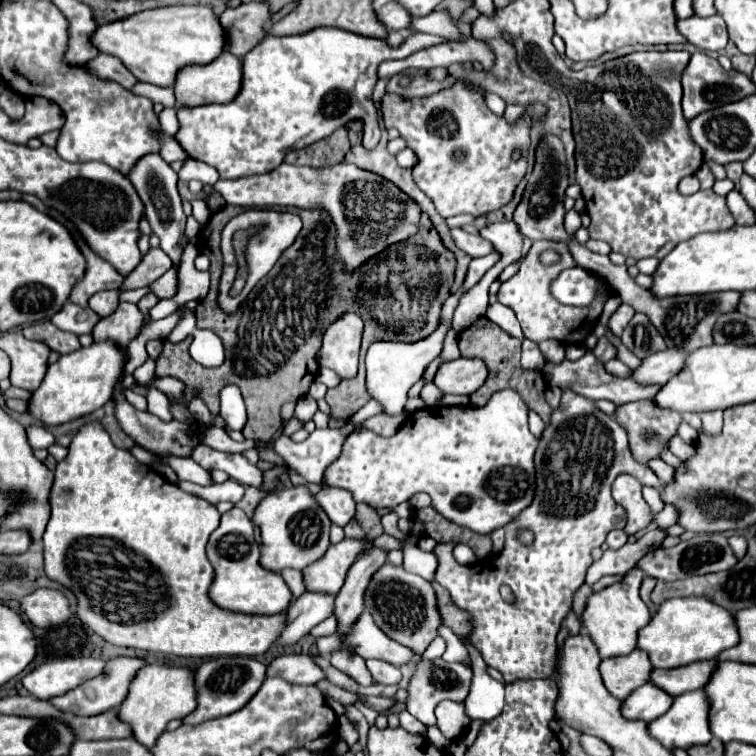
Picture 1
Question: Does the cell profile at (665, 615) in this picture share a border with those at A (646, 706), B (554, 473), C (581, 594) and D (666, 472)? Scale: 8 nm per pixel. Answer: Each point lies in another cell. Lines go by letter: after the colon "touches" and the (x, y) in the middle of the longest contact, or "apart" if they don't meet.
A: apart
B: apart
C: apart
D: apart

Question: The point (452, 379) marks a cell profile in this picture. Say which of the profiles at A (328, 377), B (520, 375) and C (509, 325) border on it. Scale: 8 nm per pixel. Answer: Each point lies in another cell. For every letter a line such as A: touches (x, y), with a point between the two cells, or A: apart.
A: apart
B: touches (487, 373)
C: apart

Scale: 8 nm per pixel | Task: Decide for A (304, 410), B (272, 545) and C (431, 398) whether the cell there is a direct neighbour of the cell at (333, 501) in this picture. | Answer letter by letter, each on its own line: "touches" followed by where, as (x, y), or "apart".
A: apart
B: touches (323, 509)
C: apart

